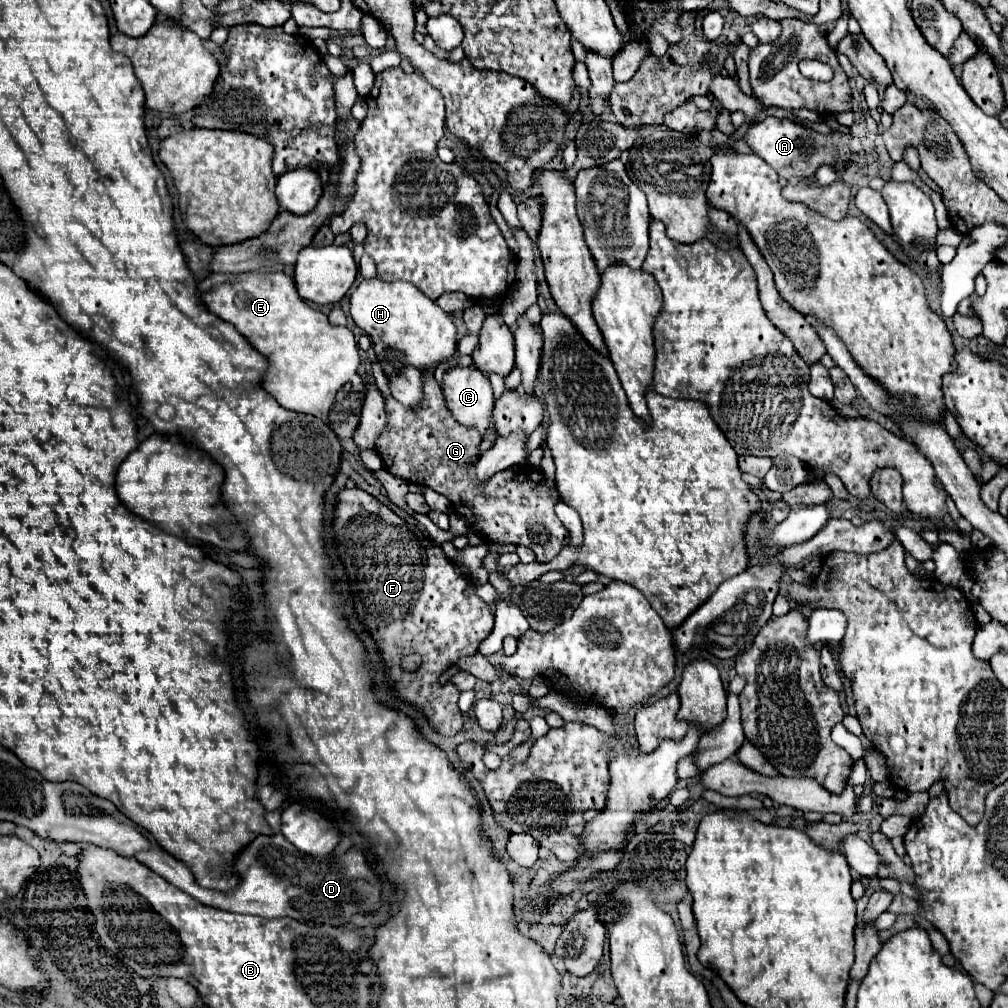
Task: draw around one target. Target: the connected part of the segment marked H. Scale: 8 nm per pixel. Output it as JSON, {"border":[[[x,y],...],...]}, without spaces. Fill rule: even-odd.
{"border":[[[379,278],[363,280],[351,294],[349,312],[353,322],[371,338],[375,362],[383,368],[387,378],[395,376],[395,372],[401,372],[405,366],[431,370],[453,358],[457,350],[457,328],[451,314],[441,310],[409,282],[383,282]]]}

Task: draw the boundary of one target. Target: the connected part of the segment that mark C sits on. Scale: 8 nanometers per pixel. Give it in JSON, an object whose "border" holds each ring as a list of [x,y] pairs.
{"border":[[[475,366],[453,368],[451,372],[445,372],[443,394],[445,394],[447,408],[451,410],[451,414],[455,416],[457,422],[461,422],[463,426],[477,428],[483,438],[489,438],[491,444],[495,444],[497,436],[491,432],[491,414],[493,414],[495,400],[493,400],[493,392],[491,392],[491,384],[489,384],[487,376],[483,376]]]}

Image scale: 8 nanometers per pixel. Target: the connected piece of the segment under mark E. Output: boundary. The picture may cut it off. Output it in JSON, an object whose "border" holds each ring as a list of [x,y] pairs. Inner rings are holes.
{"border":[[[243,272],[229,276],[209,274],[205,280],[199,282],[199,292],[201,300],[213,314],[217,314],[225,322],[231,322],[269,360],[271,366],[263,378],[263,388],[283,408],[321,418],[333,428],[333,432],[341,440],[353,438],[365,402],[365,384],[357,372],[361,366],[361,358],[355,344],[355,336],[347,326],[333,326],[321,310],[311,308],[303,298],[299,298],[293,278],[289,278],[285,272]]]}

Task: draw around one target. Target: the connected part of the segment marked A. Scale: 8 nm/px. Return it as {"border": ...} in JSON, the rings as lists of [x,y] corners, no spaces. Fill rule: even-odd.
{"border":[[[767,116],[765,120],[751,122],[747,126],[747,132],[745,132],[743,140],[751,146],[753,152],[757,152],[757,156],[761,156],[783,178],[813,176],[817,166],[831,164],[835,160],[837,150],[841,154],[845,154],[845,158],[849,158],[847,152],[851,150],[849,144],[847,144],[847,134],[837,132],[835,136],[823,136],[815,130],[809,132],[809,130],[797,126],[789,118],[773,118],[773,116]],[[831,152],[833,152],[833,156],[831,156]]]}

